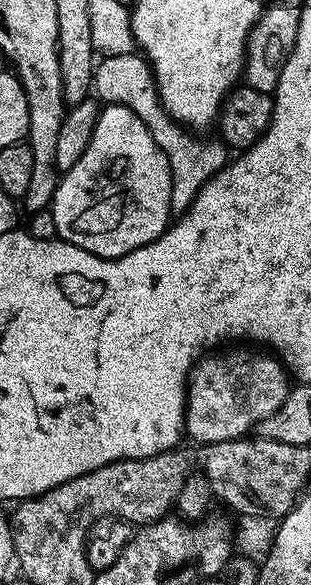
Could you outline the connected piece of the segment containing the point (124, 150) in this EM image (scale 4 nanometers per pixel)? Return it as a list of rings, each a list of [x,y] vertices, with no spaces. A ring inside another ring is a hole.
[[[103,105],[99,109],[88,148],[84,148],[80,160],[76,160],[76,164],[72,164],[72,168],[58,179],[52,203],[57,237],[101,258],[119,258],[156,240],[165,232],[172,221],[171,196],[169,162],[143,120],[124,105]]]

